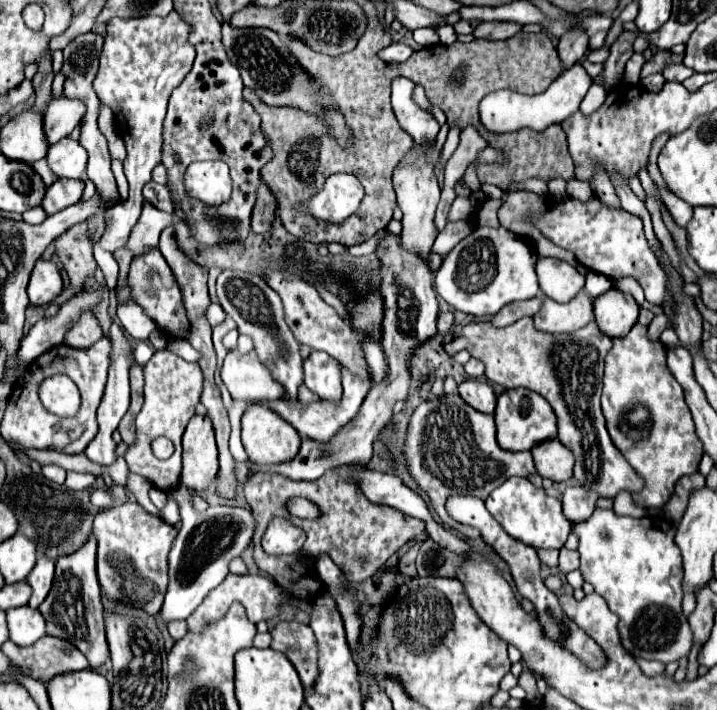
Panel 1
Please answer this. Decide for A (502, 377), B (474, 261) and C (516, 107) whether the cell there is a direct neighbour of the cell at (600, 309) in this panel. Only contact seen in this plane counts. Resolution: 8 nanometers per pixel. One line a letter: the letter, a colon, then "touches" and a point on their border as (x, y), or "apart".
A: touches (601, 330)
B: apart
C: apart

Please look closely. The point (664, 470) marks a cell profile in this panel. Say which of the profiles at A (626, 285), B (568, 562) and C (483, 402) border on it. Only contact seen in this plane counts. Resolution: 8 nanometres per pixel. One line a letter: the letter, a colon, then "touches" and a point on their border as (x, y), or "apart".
A: apart
B: apart
C: apart

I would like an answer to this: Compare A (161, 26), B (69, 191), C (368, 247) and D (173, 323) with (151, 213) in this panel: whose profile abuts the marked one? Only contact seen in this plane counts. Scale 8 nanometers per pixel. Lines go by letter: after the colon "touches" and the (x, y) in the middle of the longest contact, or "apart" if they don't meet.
A: touches (132, 229)
B: apart
C: apart
D: touches (132, 260)

